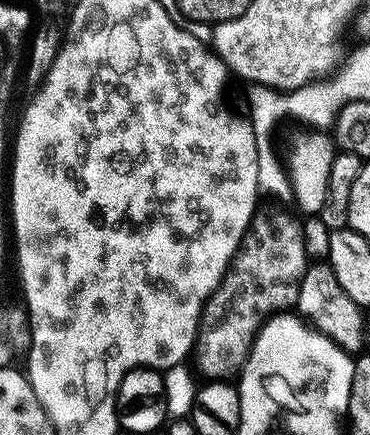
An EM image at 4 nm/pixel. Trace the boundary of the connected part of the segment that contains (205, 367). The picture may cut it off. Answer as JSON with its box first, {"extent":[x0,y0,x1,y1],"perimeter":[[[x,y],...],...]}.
{"extent":[194,210,309,381],"perimeter":[[[264,210],[257,211],[220,284],[200,312],[194,360],[196,356],[196,368],[205,381],[228,380],[243,369],[256,335],[266,321],[296,308],[300,283],[309,266],[299,222],[288,212],[276,212],[271,220]]]}

